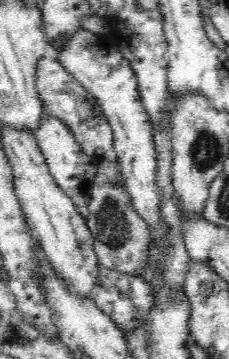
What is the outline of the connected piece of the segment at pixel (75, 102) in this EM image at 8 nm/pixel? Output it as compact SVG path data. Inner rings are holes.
M46 56L38 60L36 87L42 101L43 110L50 113L50 116L60 119L68 129L72 130L72 135L82 147L84 154L102 158L106 154L113 153L114 131L112 131L108 119L104 117L99 101L92 97L92 94L88 93L74 79L74 76L62 67L58 60L52 60L52 58L46 58Z

